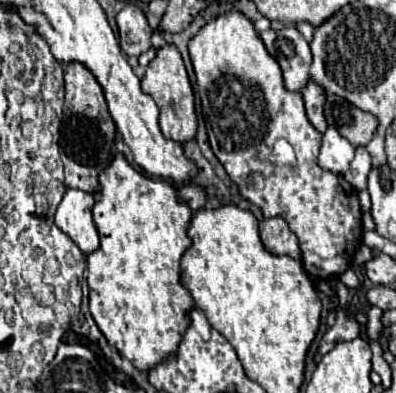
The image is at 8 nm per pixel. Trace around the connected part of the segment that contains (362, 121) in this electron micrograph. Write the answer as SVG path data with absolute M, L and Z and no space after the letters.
M326 95L326 107L324 107L328 125L336 127L350 143L352 147L364 147L372 141L376 135L378 119L366 111L360 111L352 103L348 103L342 97Z

